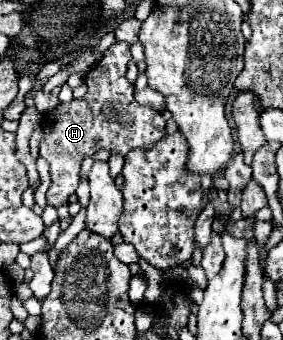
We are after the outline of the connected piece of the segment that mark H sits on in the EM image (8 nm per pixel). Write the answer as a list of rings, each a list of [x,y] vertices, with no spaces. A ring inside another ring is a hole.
[[[115,41],[105,51],[103,59],[87,73],[87,95],[83,99],[73,99],[71,103],[61,103],[55,111],[43,115],[39,155],[51,165],[51,187],[47,191],[49,205],[65,205],[69,195],[75,193],[85,157],[91,157],[99,149],[109,149],[112,154],[125,157],[133,149],[151,149],[165,135],[165,119],[161,113],[139,105],[133,97],[133,85],[125,79],[129,59],[129,43]],[[107,105],[113,105],[111,119],[103,117]]]

